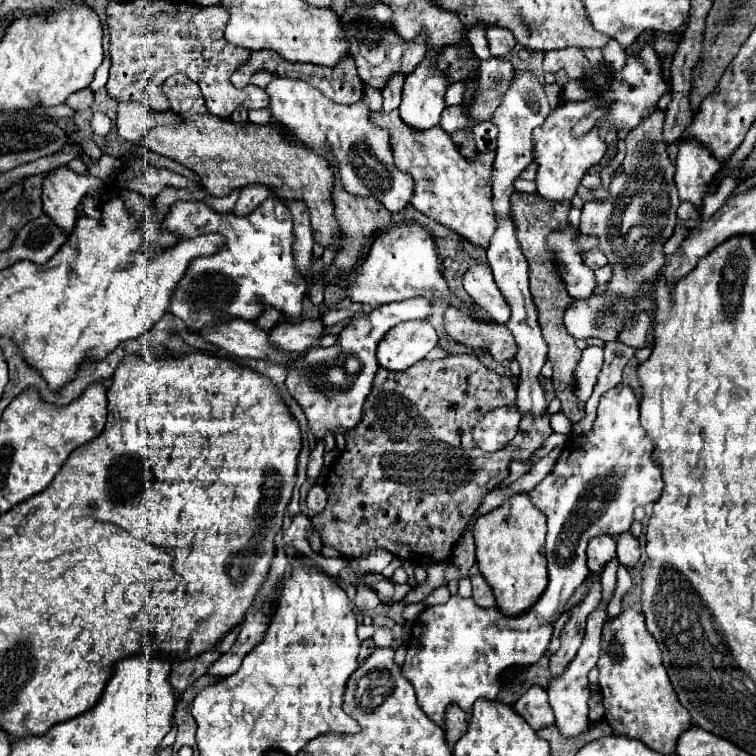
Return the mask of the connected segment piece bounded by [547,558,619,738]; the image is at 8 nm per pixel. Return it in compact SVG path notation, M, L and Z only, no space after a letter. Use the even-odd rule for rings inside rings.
M614 558L603 569L600 575L602 601L587 618L584 638L577 652L577 656L575 656L575 660L569 664L569 668L565 670L563 676L551 680L549 690L547 690L547 692L549 692L549 704L551 704L553 712L555 712L555 724L557 724L559 732L561 732L563 736L567 736L567 738L579 736L581 732L587 730L587 700L589 700L589 680L587 680L587 674L589 674L591 668L595 668L601 653L602 630L607 616L607 604L613 596L616 585L618 564L618 558Z

